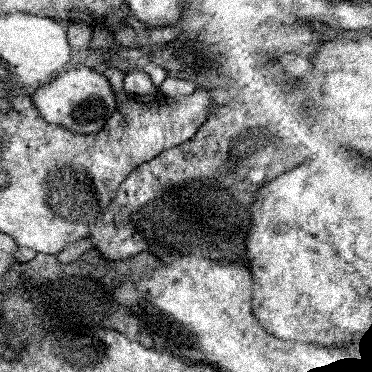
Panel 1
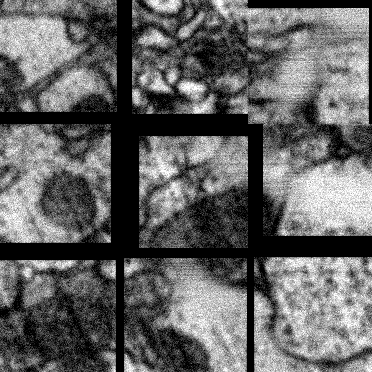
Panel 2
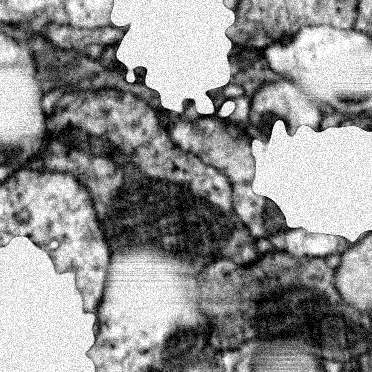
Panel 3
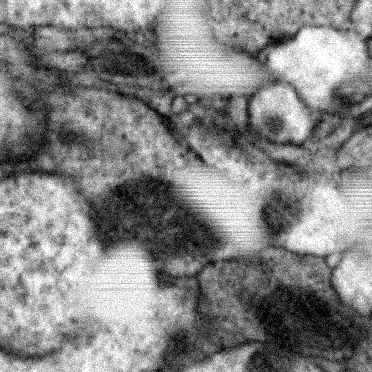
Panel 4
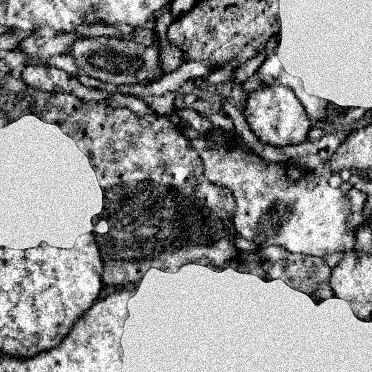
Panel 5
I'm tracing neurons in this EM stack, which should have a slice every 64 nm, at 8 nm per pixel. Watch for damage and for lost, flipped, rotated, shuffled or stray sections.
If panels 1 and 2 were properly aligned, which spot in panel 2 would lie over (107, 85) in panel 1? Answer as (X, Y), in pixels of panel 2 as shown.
(107, 82)

